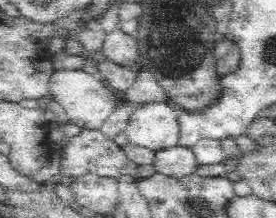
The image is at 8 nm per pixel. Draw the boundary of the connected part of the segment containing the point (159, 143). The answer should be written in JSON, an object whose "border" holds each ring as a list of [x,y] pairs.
{"border":[[[148,102],[139,106],[122,132],[126,141],[134,145],[158,151],[178,146],[179,117],[172,105]]]}

